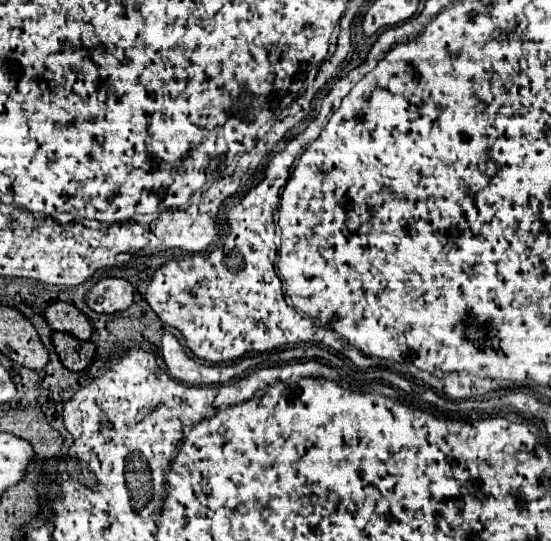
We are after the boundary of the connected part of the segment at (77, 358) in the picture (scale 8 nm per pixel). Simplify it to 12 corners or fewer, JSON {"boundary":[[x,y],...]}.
{"boundary":[[53,332],[63,366],[75,372],[93,364],[97,346]]}

